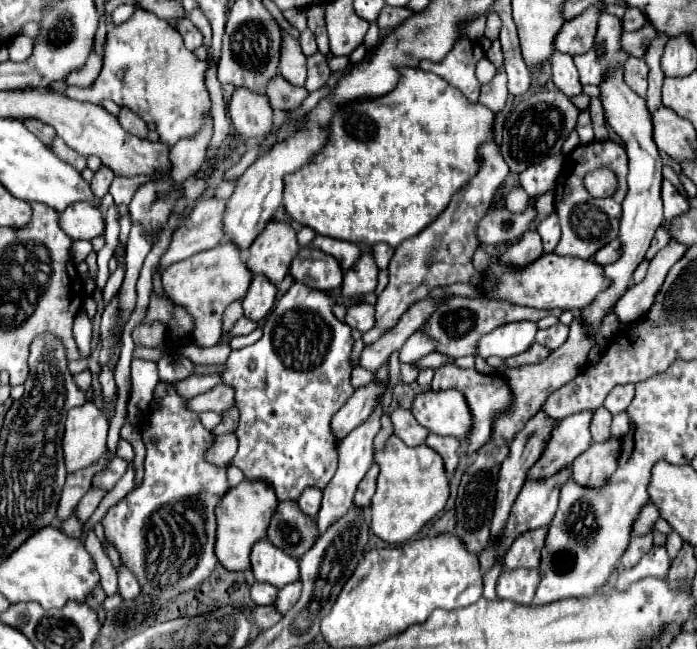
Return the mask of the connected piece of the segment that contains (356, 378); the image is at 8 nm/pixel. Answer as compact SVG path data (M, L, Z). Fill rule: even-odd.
M354 367L354 371L352 371L352 385L358 389L360 387L360 383L368 383L368 381L372 381L374 379L374 373L370 373L370 371L364 371L362 367Z

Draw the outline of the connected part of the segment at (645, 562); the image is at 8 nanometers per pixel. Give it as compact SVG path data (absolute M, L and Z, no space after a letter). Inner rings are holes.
M654 545L634 567L618 567L618 581L616 589L626 591L628 585L632 585L636 579L644 579L648 575L660 579L660 575L666 575L670 569L670 557L666 553L664 545Z

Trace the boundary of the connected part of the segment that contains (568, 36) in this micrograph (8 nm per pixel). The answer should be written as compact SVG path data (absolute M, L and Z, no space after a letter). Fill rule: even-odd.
M602 3L590 7L588 11L584 11L584 15L566 21L554 39L554 49L572 57L590 51L596 37L596 21L600 17L600 7Z

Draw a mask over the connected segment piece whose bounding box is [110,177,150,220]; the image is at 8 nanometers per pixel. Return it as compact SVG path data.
M116 177L110 185L110 195L112 195L115 204L118 205L119 220L125 212L128 211L128 204L140 183L146 183L150 179L128 179L128 177Z

